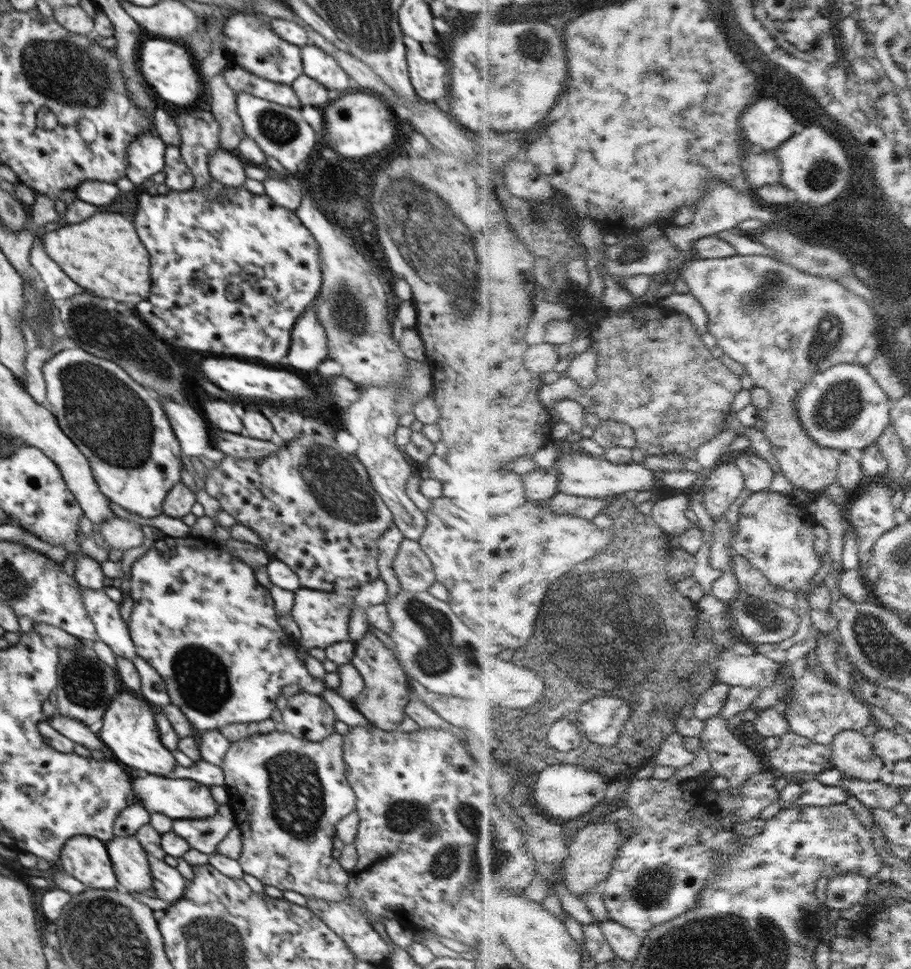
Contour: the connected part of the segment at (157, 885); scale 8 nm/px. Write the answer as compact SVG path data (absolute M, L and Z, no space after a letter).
M149 855L148 866L152 874L152 886L156 898L164 902L177 901L184 894L188 881L180 875L176 867L172 867L155 856Z

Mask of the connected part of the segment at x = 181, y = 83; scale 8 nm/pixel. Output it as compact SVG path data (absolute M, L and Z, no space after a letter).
M152 38L152 40L140 42L136 53L136 62L140 66L139 71L142 72L144 80L156 90L156 94L160 98L174 102L178 106L192 106L192 104L196 105L198 101L203 101L204 84L202 84L202 78L197 70L197 63L192 54L176 41Z

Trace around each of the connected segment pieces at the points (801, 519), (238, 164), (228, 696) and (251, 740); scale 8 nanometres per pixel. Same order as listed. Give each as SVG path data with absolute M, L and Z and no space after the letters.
M769 489L755 492L740 508L739 532L733 542L738 554L746 556L770 580L788 590L812 594L816 574L822 570L822 555L816 547L816 525L808 502L798 503L794 496Z
M216 150L214 154L210 154L210 160L208 160L210 179L217 180L226 187L240 188L244 186L247 178L245 165L230 151Z
M165 535L161 539L154 541L154 546L144 556L140 556L138 560L132 563L131 572L131 582L126 586L126 591L132 596L134 605L128 622L128 630L137 655L146 660L162 676L171 704L180 708L180 711L191 723L196 735L202 734L202 732L220 731L228 724L260 723L272 718L272 714L276 710L276 700L286 686L297 685L300 691L314 695L321 695L324 690L328 690L324 682L314 679L308 673L306 665L298 659L296 655L299 652L297 642L280 627L271 593L256 581L254 569L246 565L244 561L234 557L234 555L230 555L217 543L208 544L202 538L197 539L196 536L171 537Z
M272 731L238 740L226 752L221 769L230 796L227 805L235 817L235 827L242 835L242 850L238 862L246 874L252 874L268 886L294 890L304 897L314 897L317 903L348 901L349 872L332 857L336 826L355 810L356 794L348 784L343 760L343 736L332 733L321 742L296 738L288 731Z

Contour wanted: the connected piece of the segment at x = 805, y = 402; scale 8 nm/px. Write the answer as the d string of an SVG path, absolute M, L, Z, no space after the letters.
M858 360L856 363L840 363L820 372L812 378L804 391L801 391L799 404L800 417L808 429L808 433L822 445L835 448L837 451L844 450L852 453L856 458L862 460L864 452L872 444L879 442L879 438L892 424L892 400L888 392L883 388L878 379L870 373L868 365Z

